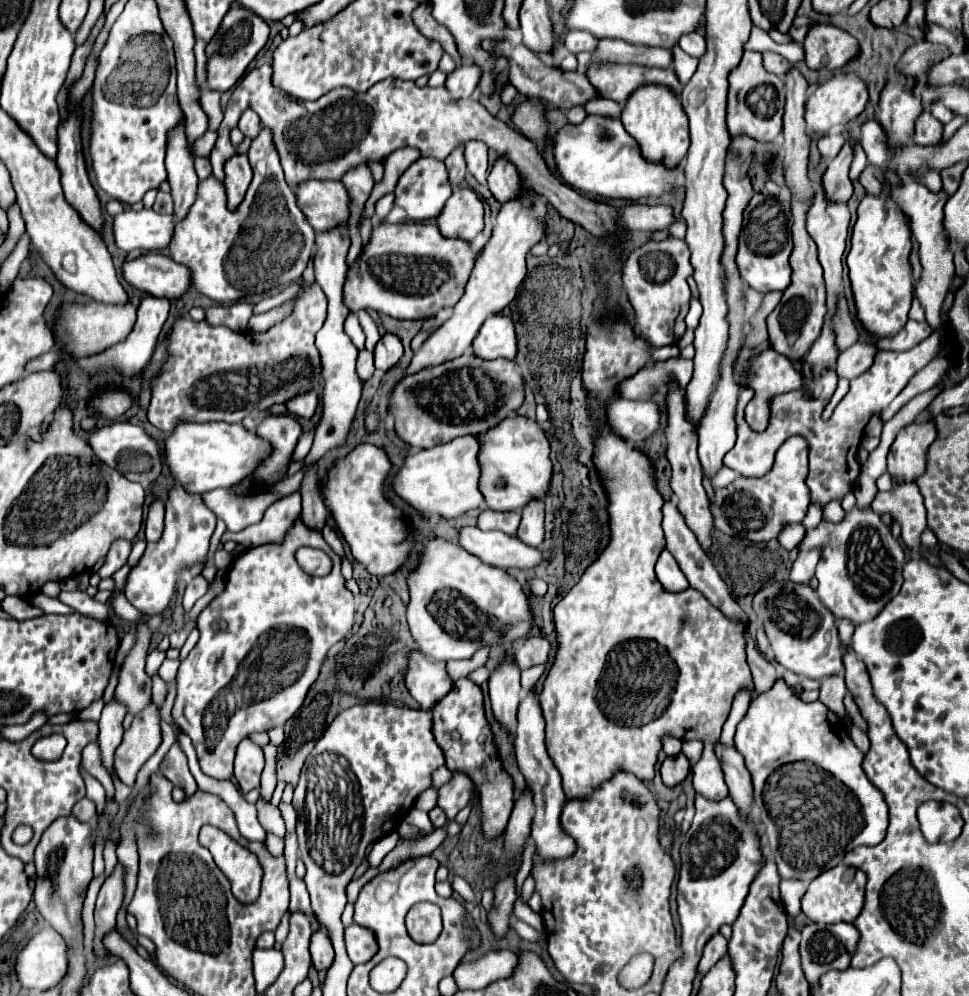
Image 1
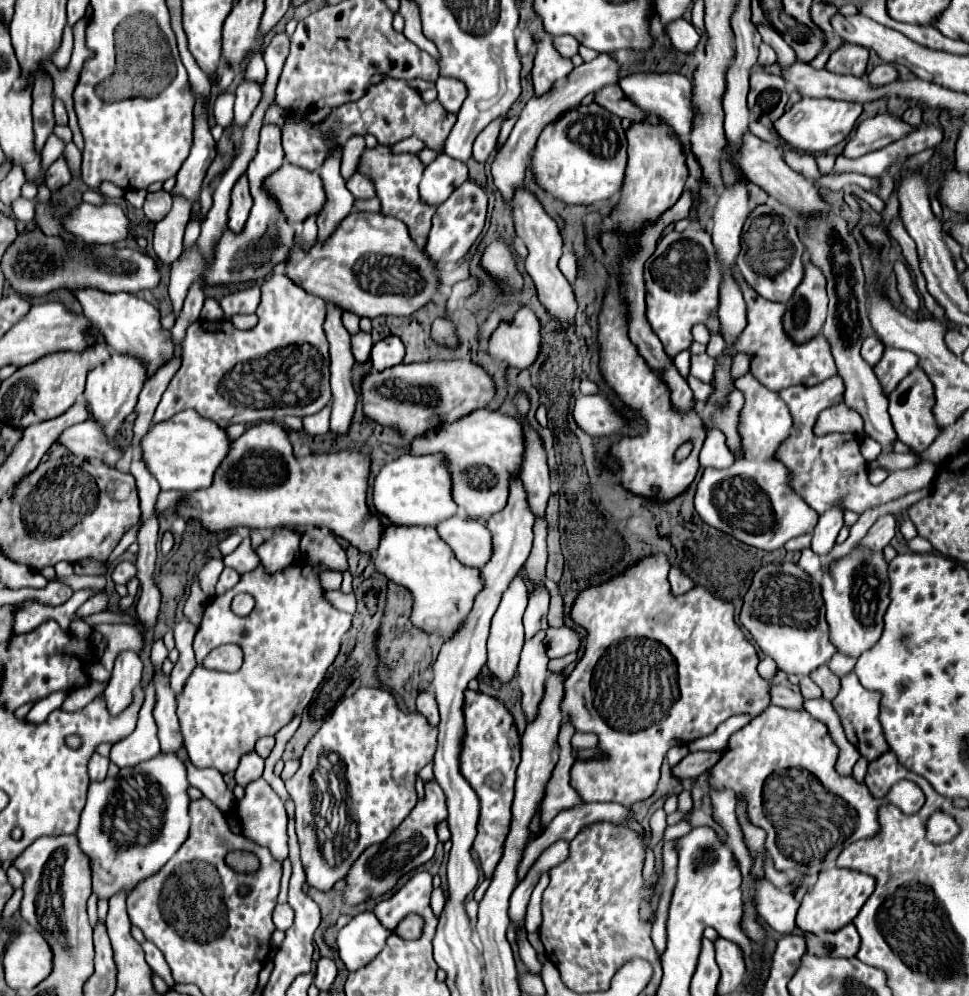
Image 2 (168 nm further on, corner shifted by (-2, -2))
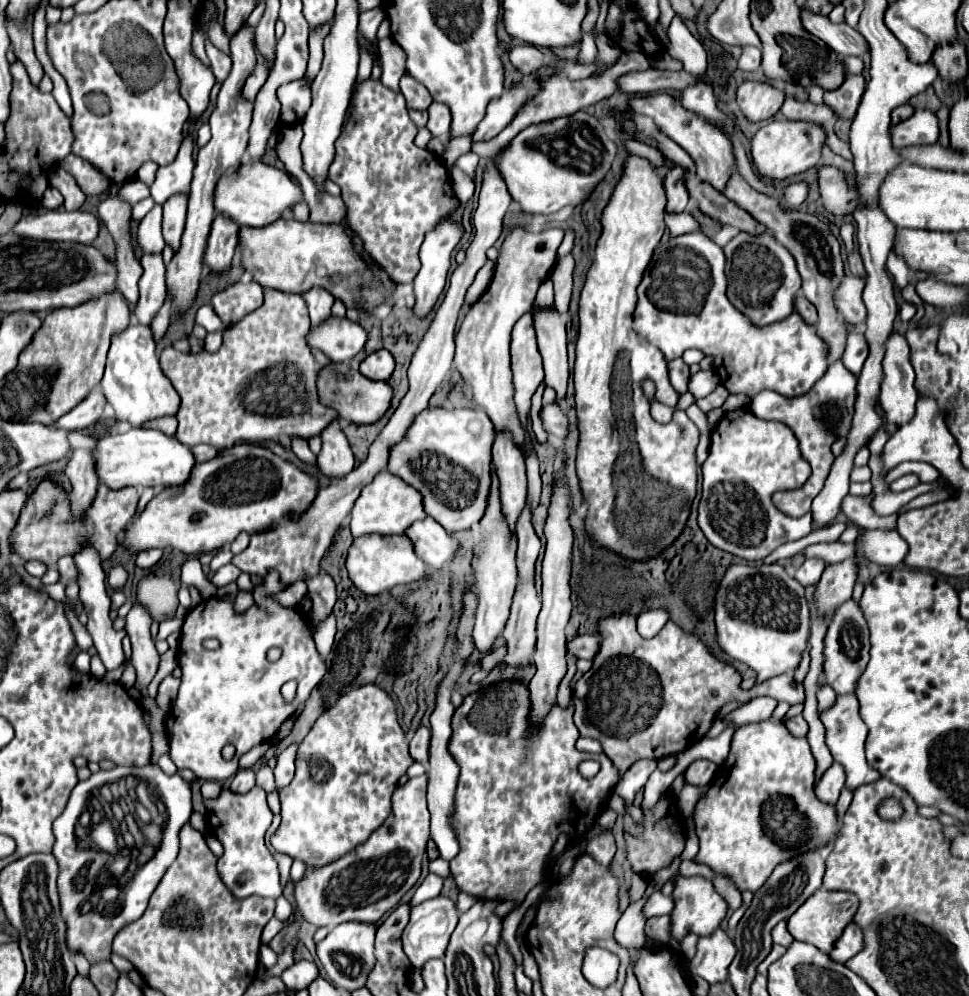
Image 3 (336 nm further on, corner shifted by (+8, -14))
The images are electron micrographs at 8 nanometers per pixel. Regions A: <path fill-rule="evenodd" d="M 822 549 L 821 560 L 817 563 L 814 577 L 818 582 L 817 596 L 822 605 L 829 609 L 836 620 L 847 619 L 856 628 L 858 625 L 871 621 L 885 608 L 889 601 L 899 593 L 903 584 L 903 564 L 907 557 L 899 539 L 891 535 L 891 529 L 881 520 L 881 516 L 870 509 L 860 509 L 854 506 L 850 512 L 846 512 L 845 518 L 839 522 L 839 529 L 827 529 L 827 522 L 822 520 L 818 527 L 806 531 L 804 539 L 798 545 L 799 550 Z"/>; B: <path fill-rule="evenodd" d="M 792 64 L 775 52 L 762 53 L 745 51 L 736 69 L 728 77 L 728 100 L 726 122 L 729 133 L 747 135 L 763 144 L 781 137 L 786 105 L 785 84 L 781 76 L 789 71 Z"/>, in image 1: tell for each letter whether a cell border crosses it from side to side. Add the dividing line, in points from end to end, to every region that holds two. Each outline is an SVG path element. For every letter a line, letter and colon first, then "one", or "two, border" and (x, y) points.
A: one
B: two, border (762, 53), (762, 66), (767, 71), (780, 77)

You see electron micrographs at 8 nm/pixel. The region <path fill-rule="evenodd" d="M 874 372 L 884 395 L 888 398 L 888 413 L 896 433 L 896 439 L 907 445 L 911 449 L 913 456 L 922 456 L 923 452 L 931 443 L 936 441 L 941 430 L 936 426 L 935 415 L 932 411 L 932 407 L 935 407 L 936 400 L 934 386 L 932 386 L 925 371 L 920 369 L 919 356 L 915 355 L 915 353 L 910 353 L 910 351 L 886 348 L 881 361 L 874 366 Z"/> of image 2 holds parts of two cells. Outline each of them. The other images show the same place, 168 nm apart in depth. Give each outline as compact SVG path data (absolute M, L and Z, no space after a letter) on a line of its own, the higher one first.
M886 348L881 361L874 366L874 372L887 397L898 387L900 380L905 379L915 368L920 368L918 355L910 351Z
M915 368L905 379L900 380L888 396L888 413L896 433L896 439L911 449L913 456L922 456L923 452L936 441L941 430L936 426L935 415L932 407L935 407L935 390L931 381L920 368Z

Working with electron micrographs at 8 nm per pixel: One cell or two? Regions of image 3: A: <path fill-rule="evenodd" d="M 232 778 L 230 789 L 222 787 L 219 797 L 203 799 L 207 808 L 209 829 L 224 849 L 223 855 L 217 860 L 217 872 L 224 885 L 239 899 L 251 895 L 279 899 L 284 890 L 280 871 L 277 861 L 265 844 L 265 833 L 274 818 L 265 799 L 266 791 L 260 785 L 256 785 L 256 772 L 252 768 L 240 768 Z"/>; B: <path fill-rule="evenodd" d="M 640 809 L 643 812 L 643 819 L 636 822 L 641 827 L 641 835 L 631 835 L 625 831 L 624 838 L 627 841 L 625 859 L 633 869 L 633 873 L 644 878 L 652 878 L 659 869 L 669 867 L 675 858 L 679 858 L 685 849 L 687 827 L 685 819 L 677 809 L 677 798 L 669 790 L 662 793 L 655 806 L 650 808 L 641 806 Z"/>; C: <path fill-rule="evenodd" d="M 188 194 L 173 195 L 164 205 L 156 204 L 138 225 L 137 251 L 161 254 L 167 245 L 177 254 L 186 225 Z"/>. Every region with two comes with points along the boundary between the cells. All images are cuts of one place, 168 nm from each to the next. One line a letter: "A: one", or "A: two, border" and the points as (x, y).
A: two, border (256, 786), (242, 793), (229, 789)
B: one
C: two, border (162, 205), (161, 234), (165, 244)

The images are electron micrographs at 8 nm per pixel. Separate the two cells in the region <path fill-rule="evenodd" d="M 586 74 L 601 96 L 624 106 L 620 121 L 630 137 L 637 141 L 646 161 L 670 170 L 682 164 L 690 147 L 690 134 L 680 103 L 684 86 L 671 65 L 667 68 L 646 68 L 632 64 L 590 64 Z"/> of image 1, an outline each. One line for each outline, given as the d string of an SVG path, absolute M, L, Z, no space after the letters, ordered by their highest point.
M590 64L586 74L601 96L623 106L633 92L645 85L660 85L677 98L680 98L684 89L671 65L667 68L646 68L632 64Z
M645 85L637 89L626 101L620 121L630 137L637 141L641 155L649 163L673 170L684 161L690 147L688 120L680 98L674 96L669 89L660 85Z

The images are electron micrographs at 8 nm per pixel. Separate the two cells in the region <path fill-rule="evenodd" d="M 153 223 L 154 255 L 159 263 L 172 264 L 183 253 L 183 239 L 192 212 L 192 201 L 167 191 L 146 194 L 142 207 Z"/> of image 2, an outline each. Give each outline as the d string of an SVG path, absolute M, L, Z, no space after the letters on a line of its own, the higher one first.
M159 190L157 192L146 194L146 199L142 207L144 215L153 225L164 219L172 208L172 194L167 191Z
M172 193L171 211L153 226L153 254L159 263L172 264L183 253L183 239L191 212L192 201Z

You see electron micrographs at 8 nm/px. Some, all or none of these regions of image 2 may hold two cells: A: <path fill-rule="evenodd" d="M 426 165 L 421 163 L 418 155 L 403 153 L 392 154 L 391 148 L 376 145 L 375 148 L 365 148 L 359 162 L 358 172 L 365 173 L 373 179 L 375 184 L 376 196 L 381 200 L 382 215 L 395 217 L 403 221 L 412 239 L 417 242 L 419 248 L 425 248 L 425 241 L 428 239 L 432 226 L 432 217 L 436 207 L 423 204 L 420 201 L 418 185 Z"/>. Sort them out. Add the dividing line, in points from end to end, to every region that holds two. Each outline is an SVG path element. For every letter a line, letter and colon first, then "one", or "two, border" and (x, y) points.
A: one

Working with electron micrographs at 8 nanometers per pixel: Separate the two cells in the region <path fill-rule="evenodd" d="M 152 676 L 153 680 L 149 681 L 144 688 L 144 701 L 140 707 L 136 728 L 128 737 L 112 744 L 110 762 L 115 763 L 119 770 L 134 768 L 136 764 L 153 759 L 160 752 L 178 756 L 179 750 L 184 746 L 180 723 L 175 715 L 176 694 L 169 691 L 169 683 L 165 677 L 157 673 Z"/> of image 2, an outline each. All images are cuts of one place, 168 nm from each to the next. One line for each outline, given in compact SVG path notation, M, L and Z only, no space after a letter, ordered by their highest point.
M161 674L152 675L156 687L156 705L153 712L158 727L158 739L161 752L178 756L179 750L184 746L180 723L175 715L175 697L169 691L169 683Z
M154 680L144 688L144 701L140 707L136 728L128 737L112 744L110 762L119 770L134 768L136 764L153 759L161 752L158 739L158 727L153 715L156 705L156 687Z

